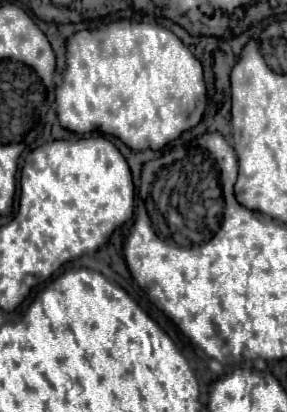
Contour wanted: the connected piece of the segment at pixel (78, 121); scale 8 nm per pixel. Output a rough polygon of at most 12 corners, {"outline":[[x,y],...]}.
{"outline":[[166,27],[68,39],[58,121],[158,151],[200,123],[202,63]]}

